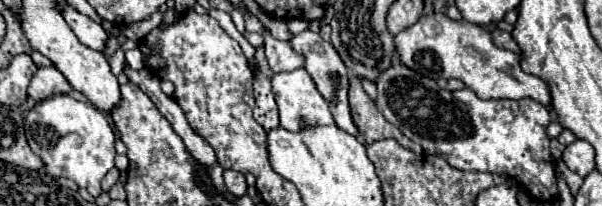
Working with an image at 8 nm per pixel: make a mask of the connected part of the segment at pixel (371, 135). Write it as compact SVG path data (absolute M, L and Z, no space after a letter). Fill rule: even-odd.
M351 75L351 87L349 87L349 105L351 105L351 115L353 123L357 125L359 133L363 135L365 143L371 145L381 139L395 139L399 145L411 149L413 153L421 155L423 149L421 145L409 141L393 123L389 123L381 111L377 109L375 101L367 97L367 93L361 87L361 81L357 75Z

